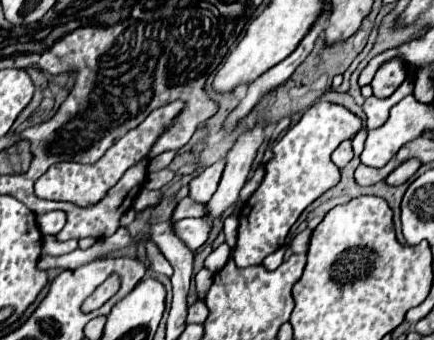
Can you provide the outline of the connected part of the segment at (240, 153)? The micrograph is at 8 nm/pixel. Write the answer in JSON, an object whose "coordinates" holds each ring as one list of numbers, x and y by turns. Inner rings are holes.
{"coordinates":[[265,119,257,121,257,125,249,131,245,131,243,135,239,135,237,141,233,143,233,147,229,149,229,153,225,157,227,167,223,171,219,189,207,203,207,209,209,209,207,219,213,221,215,217,219,217,227,207,231,207,239,199,239,191,243,189,247,175,253,167,257,149,265,141,265,127,267,127]]}

